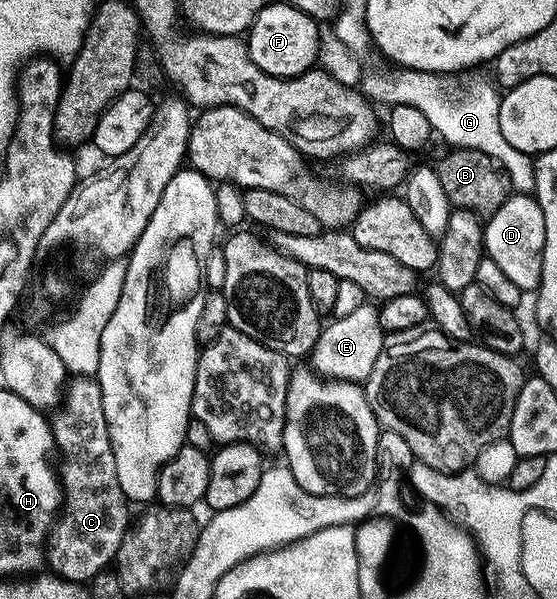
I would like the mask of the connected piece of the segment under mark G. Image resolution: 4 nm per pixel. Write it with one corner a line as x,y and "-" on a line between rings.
376,67
368,68
362,75
360,90
375,104
384,103
386,107
396,104
413,105
424,117
428,118
431,130
438,134
453,148
470,148
492,157
510,176
511,188
521,195
533,194
535,189
535,167
533,156
512,147
500,129
500,111
502,99
493,87
478,85
472,88
468,97
454,95
443,85
443,79
437,72
395,68
394,71
380,71

